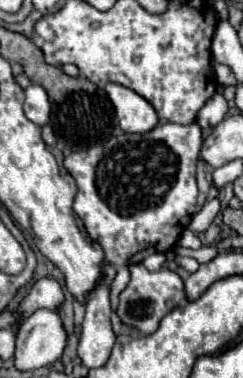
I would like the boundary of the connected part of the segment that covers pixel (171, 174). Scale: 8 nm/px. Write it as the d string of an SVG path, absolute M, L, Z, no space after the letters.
M165 123L165 125L157 125L153 131L149 133L143 133L143 135L121 135L121 137L113 137L107 145L95 145L87 151L77 151L77 153L71 153L69 157L65 157L65 169L71 173L71 177L75 179L77 183L77 197L75 197L75 203L73 203L73 209L75 213L85 221L85 229L87 229L87 235L93 239L93 241L99 241L99 245L105 249L105 259L115 265L115 267L121 267L121 265L133 265L133 263L141 263L147 255L147 253L167 253L175 247L177 239L181 237L181 233L189 227L191 223L191 217L197 209L197 191L191 191L195 187L195 167L197 167L197 157L199 157L199 149L201 149L201 127L197 123L191 123L191 125L177 125L177 123Z

